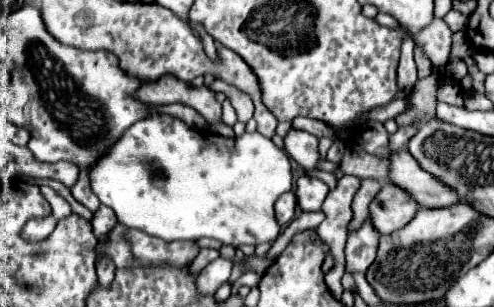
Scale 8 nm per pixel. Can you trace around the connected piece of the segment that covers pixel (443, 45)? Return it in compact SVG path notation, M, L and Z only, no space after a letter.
M434 19L426 29L416 33L414 43L426 53L434 69L446 67L450 57L450 47L452 47L452 31L442 19Z

